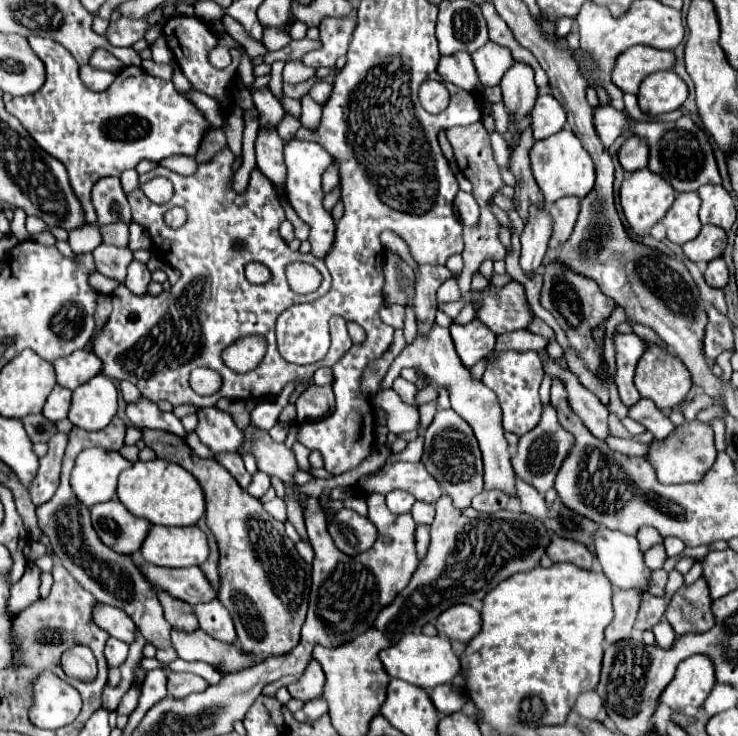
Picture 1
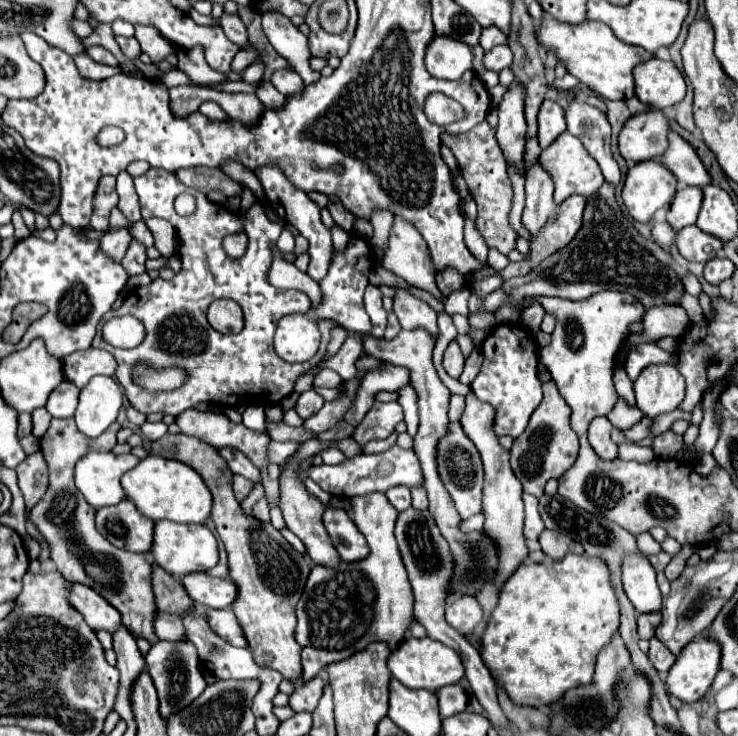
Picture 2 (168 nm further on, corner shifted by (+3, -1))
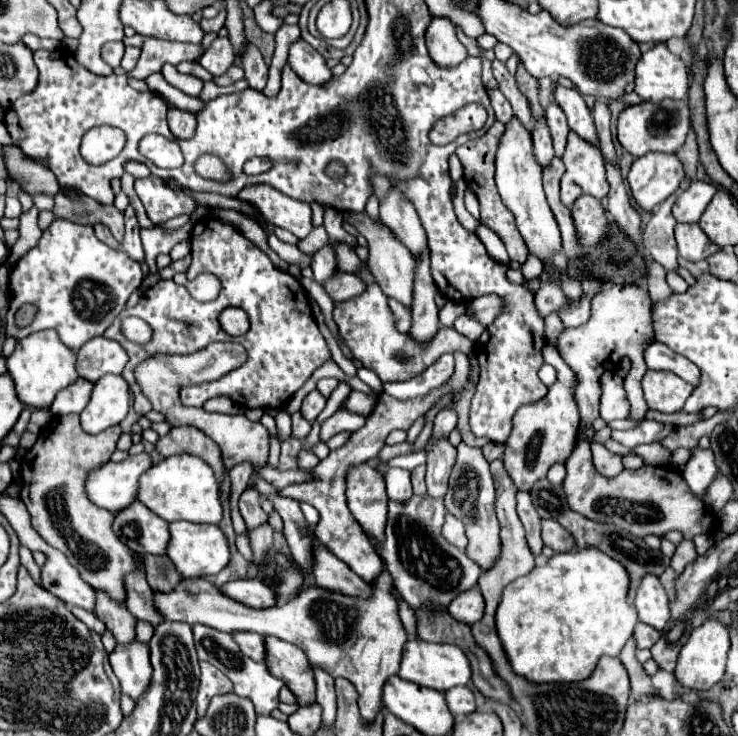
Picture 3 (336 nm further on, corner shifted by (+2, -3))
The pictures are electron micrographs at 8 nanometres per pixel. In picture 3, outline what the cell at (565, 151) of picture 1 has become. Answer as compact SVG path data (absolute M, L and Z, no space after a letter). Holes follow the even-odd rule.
M568 134L568 146L562 156L566 172L562 176L562 202L572 206L582 194L602 200L608 194L606 168L602 152L578 134Z

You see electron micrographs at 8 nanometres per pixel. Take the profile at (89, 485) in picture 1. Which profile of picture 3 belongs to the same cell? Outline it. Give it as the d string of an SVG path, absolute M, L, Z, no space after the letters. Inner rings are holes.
M142 452L138 456L128 456L122 462L106 462L102 468L94 470L86 482L88 498L118 514L136 500L138 478L152 466L152 458Z

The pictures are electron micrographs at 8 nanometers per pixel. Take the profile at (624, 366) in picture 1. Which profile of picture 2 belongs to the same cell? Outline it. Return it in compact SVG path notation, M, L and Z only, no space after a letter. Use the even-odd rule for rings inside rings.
M653 342L647 344L637 344L635 348L631 348L631 352L627 354L627 362L625 362L625 372L629 376L631 382L635 382L635 378L639 376L639 372L647 366L647 364L671 364L671 354L661 350L659 346L655 346Z

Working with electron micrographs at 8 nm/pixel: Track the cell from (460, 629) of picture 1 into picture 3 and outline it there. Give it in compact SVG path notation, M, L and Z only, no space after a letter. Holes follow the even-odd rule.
M478 586L458 594L450 606L448 606L448 612L452 618L460 620L460 622L466 622L466 624L474 624L482 618L484 614L484 598L478 590Z

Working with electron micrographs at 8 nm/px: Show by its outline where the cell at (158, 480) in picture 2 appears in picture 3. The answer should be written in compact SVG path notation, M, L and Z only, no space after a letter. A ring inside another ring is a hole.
M192 454L164 458L142 474L138 500L166 522L188 520L196 524L218 524L222 520L220 484L216 482L212 468L202 458Z

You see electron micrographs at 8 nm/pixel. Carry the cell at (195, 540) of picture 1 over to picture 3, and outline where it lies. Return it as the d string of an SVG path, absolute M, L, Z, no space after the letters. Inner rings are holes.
M172 522L170 524L170 544L168 558L174 562L182 578L194 576L214 576L230 562L230 548L224 532L214 524L192 524L192 522Z

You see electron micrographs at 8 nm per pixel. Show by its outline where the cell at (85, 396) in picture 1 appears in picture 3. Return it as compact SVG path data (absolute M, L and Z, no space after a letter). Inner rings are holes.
M106 374L94 384L92 398L80 414L80 424L88 434L98 434L120 424L130 410L130 388L122 376Z

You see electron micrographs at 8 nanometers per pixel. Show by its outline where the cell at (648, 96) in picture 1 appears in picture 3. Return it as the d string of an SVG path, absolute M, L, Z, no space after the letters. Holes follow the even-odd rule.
M658 42L654 48L642 54L636 66L636 94L646 102L662 102L664 98L680 100L688 94L688 68L676 54L668 50L664 42Z

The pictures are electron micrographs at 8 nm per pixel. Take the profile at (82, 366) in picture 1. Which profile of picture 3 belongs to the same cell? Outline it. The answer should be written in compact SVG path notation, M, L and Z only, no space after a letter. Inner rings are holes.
M98 336L78 350L76 370L82 378L98 382L104 374L122 374L126 362L128 354L118 342Z

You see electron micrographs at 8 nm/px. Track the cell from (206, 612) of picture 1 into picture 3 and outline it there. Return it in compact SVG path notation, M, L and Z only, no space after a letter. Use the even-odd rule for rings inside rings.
M240 632L240 634L232 634L234 640L238 642L242 654L246 654L248 658L256 660L256 662L264 662L264 654L266 654L266 646L264 646L264 638L260 634L254 632Z

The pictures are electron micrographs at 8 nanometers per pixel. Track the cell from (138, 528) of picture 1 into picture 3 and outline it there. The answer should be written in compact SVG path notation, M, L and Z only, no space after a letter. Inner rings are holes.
M138 500L118 512L112 528L116 536L138 554L164 554L170 542L168 522Z

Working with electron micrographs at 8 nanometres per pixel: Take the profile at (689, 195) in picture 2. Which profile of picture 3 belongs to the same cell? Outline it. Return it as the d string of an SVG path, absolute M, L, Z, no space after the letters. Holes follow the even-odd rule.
M692 180L690 188L676 200L676 204L672 208L674 218L678 222L684 222L684 224L698 222L714 194L716 194L716 186L714 184Z

